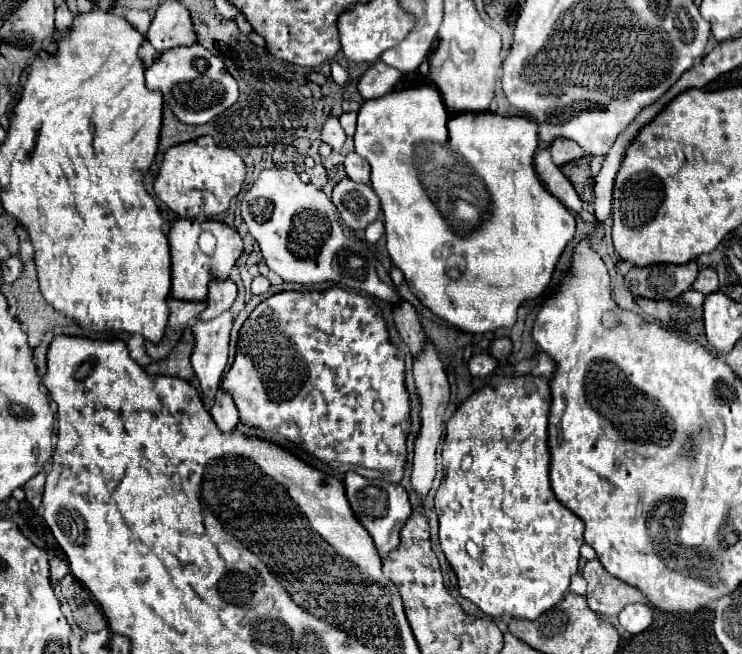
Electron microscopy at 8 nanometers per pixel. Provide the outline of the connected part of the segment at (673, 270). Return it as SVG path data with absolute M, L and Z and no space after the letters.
M688 261L684 265L648 265L632 267L624 281L632 295L648 299L674 299L688 291L698 277L698 263Z

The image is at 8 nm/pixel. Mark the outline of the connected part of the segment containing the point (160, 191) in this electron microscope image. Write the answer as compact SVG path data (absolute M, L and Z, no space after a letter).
M210 135L168 147L162 155L158 177L154 181L156 197L184 219L208 219L228 209L230 201L240 193L246 167L232 149L218 147Z

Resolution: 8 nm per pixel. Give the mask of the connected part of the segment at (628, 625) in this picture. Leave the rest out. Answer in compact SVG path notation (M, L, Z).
M632 603L628 607L624 607L618 615L618 621L620 625L632 633L632 635L638 635L642 633L644 629L648 629L652 625L652 619L654 619L654 613L648 605L644 603Z

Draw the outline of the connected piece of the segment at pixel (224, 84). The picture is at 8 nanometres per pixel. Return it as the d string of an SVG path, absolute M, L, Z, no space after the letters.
M198 43L164 51L146 69L144 77L146 87L160 91L164 95L164 103L186 125L204 125L238 101L238 83L226 71L224 61Z

